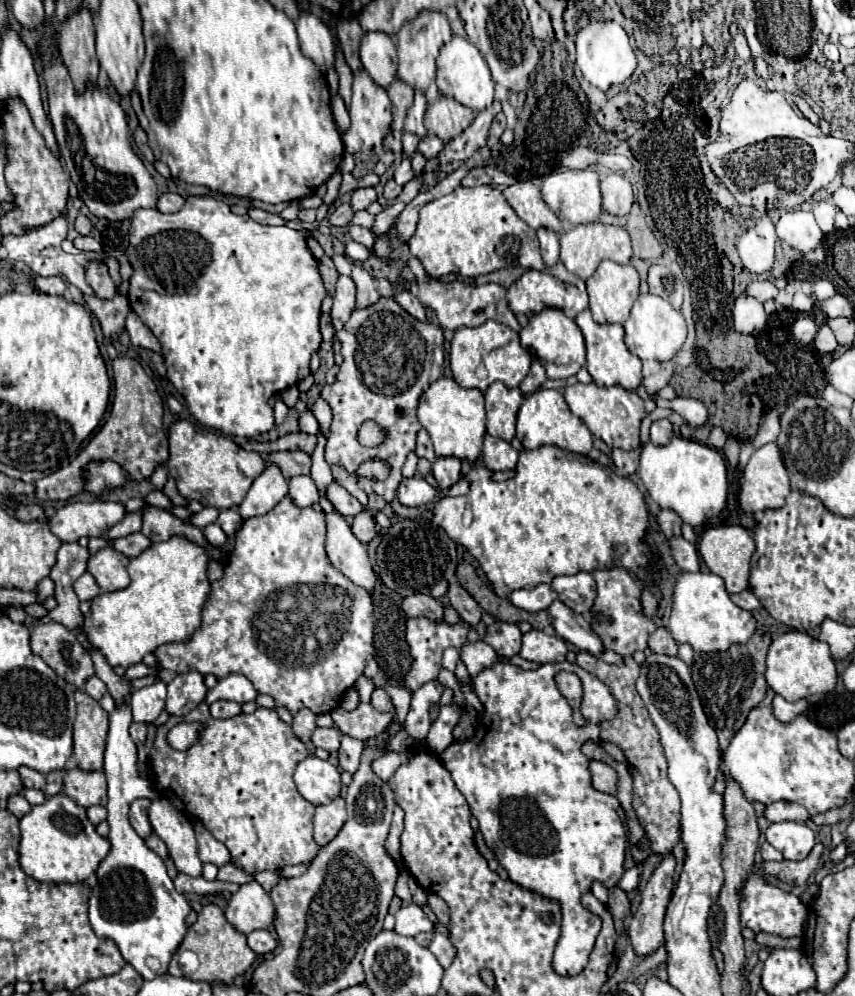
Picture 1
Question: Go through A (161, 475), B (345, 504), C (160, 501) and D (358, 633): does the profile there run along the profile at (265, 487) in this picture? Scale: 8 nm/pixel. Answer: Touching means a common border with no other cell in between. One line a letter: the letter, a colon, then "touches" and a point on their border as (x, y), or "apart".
A: apart
B: apart
C: apart
D: touches (268, 511)

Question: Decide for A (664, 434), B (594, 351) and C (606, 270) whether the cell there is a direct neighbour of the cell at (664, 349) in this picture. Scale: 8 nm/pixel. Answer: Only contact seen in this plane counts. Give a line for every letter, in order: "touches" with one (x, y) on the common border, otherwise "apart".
A: apart
B: touches (627, 345)
C: touches (631, 308)

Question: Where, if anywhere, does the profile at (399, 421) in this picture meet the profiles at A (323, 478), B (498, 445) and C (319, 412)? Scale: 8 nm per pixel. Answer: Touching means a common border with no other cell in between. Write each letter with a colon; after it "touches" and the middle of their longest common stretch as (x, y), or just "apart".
A: touches (324, 453)
B: apart
C: touches (331, 413)

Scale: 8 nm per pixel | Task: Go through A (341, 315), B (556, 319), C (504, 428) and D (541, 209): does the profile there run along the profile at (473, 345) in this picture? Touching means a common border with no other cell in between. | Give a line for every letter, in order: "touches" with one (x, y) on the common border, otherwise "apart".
A: apart
B: touches (524, 347)
C: touches (503, 385)
D: apart

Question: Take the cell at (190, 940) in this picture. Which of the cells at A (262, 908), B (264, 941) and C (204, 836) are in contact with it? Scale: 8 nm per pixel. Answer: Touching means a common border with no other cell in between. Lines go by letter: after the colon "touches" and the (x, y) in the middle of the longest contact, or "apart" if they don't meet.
A: touches (231, 924)
B: touches (249, 945)
C: apart

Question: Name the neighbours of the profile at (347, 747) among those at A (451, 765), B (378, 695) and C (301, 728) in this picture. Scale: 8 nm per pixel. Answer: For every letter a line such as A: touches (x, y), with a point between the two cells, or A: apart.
A: apart
B: apart
C: apart

